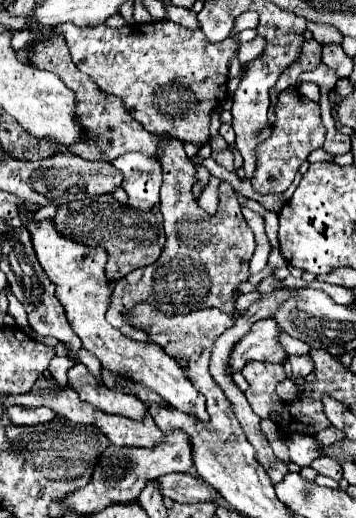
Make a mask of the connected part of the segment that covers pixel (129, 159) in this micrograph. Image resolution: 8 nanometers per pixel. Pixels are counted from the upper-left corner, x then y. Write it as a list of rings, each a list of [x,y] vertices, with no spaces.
[[[126,153],[118,159],[114,159],[112,165],[124,175],[122,189],[128,195],[128,207],[138,209],[138,211],[146,211],[146,213],[154,213],[154,209],[158,205],[158,189],[162,185],[160,163],[154,157],[146,157],[144,153]]]

